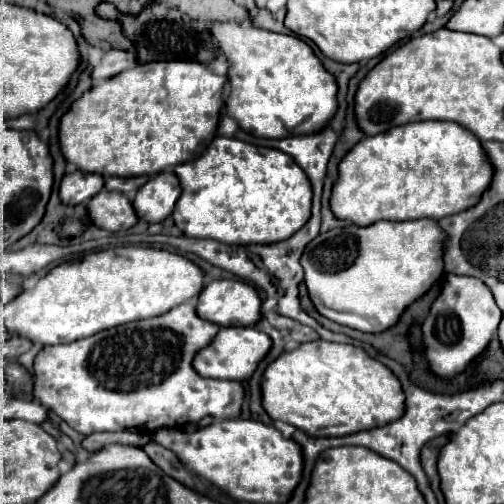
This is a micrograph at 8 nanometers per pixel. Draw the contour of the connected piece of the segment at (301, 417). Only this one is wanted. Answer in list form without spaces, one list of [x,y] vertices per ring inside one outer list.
[[[327,341],[303,343],[295,351],[279,355],[279,359],[275,359],[267,367],[261,389],[263,389],[263,407],[271,419],[295,425],[297,429],[315,437],[343,437],[353,435],[355,431],[383,427],[383,423],[399,419],[405,407],[403,387],[399,387],[399,379],[389,367],[369,357],[361,347],[327,343]]]

